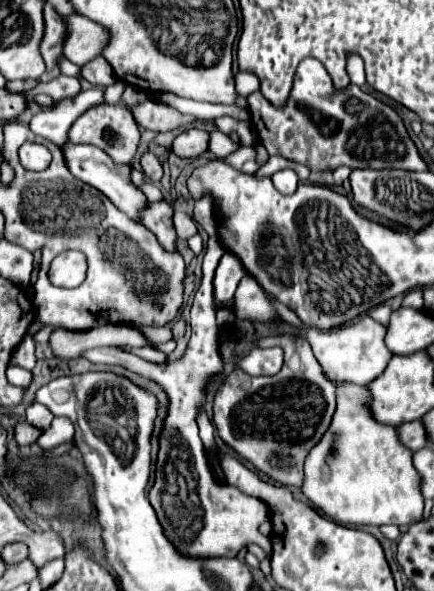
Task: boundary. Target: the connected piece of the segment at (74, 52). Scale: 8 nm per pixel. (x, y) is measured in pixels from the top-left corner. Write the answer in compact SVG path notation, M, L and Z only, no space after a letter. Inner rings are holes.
M67 16L67 38L65 38L65 58L73 64L87 64L89 60L101 56L101 48L109 44L109 32L85 16Z

